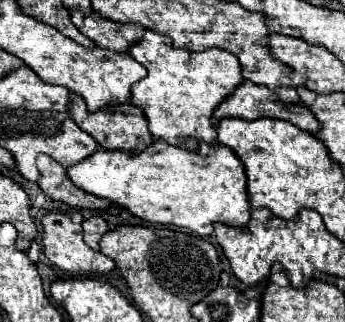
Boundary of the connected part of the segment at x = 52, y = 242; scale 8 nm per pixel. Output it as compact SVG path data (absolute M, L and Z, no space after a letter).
M48 213L42 219L42 229L44 229L44 235L42 235L44 253L50 259L50 263L56 265L58 269L62 269L62 271L76 271L76 273L90 273L90 275L94 275L94 273L106 275L106 273L110 273L116 267L110 257L106 257L106 255L98 253L98 251L92 251L84 243L84 239L82 239L82 225L74 225L68 215L64 215L64 213Z

